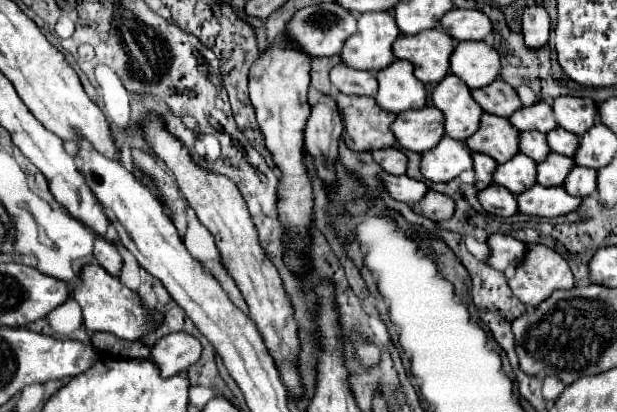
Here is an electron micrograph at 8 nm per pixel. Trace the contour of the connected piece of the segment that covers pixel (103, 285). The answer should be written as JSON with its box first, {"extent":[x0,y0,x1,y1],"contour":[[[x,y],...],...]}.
{"extent":[73,265,163,341],"contour":[[[87,265],[87,267],[83,267],[83,273],[79,279],[81,279],[81,287],[79,287],[79,291],[75,291],[73,297],[83,309],[83,321],[85,321],[87,331],[91,331],[91,333],[105,331],[105,333],[113,333],[127,341],[139,341],[141,337],[153,333],[159,327],[159,323],[163,321],[163,313],[145,309],[141,305],[137,291],[133,293],[117,277],[109,275],[103,267]]]}

